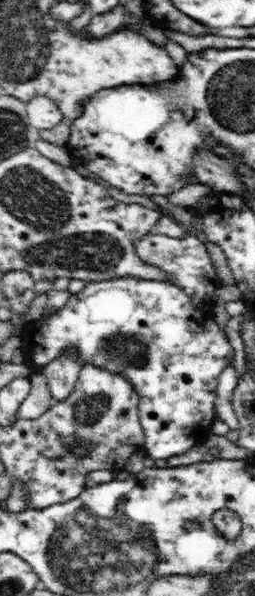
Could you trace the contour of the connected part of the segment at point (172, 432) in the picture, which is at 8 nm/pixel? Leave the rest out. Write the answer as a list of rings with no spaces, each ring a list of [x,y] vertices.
[[[134,277],[126,278],[116,278],[106,281],[98,282],[87,282],[82,291],[78,293],[71,294],[66,305],[62,308],[62,311],[52,314],[52,317],[46,321],[46,323],[36,323],[34,325],[30,324],[28,331],[26,331],[26,347],[28,349],[23,349],[24,353],[24,363],[28,367],[31,365],[46,365],[50,361],[54,360],[58,354],[61,354],[68,346],[76,348],[76,351],[80,352],[80,361],[82,365],[92,362],[100,367],[110,369],[112,371],[120,371],[130,382],[132,382],[135,391],[140,395],[140,401],[138,404],[138,421],[140,427],[145,433],[145,445],[143,447],[143,452],[151,459],[158,463],[162,463],[167,457],[178,456],[181,453],[187,452],[190,448],[199,447],[200,443],[205,443],[207,437],[211,434],[212,422],[216,418],[214,414],[214,409],[212,408],[214,403],[215,389],[216,389],[216,379],[220,375],[220,371],[224,369],[229,363],[233,363],[234,350],[226,336],[224,336],[224,331],[220,330],[220,327],[216,325],[213,320],[212,311],[205,311],[202,307],[196,307],[192,305],[191,297],[185,291],[173,284],[171,281],[164,280],[142,280]]]

